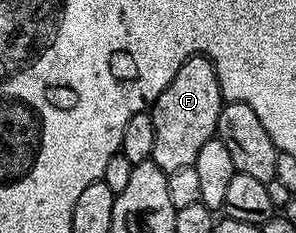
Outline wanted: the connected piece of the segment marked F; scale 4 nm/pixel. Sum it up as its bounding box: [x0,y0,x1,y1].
[149,55,225,173]

